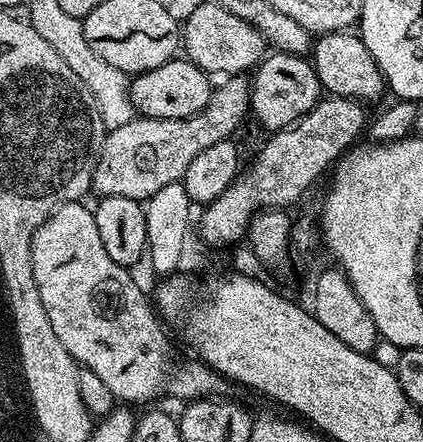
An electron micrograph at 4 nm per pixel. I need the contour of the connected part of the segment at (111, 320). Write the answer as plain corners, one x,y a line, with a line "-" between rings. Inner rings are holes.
63,202
32,240
36,288
60,344
68,348
81,369
96,372
122,404
150,402
161,394
179,398
182,404
229,395
226,393
232,389
231,383
215,374
205,362
174,362
163,319
130,275
133,273
108,256
96,229
93,209
82,205
86,204

